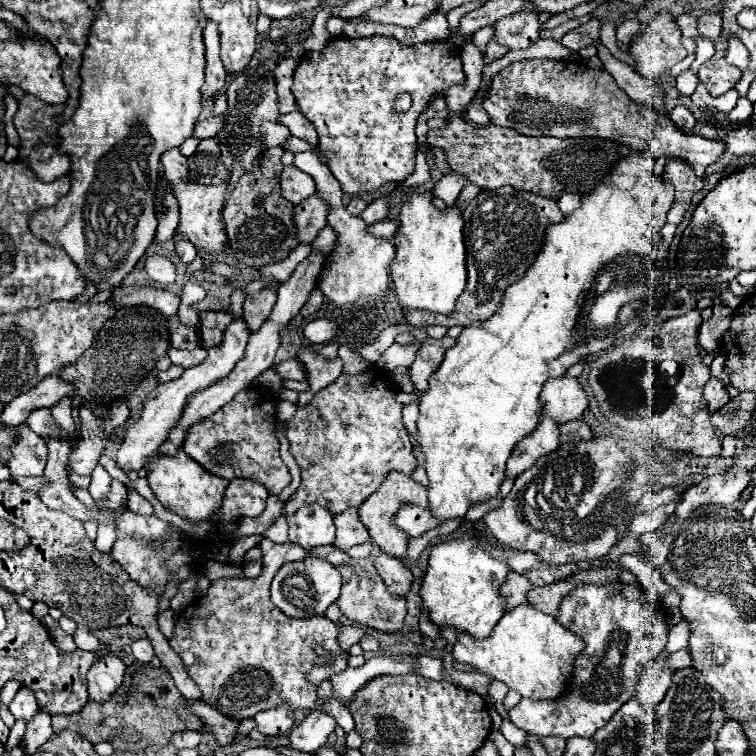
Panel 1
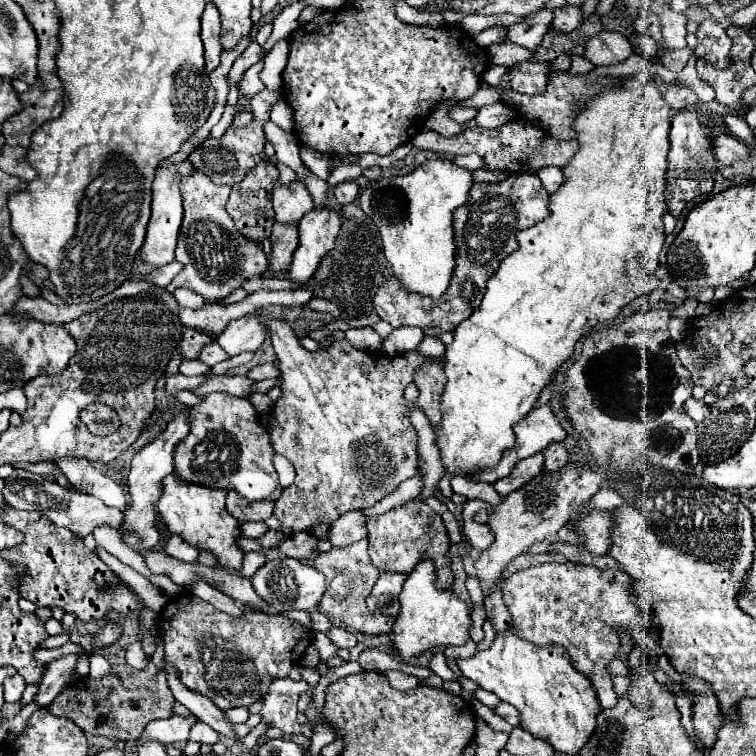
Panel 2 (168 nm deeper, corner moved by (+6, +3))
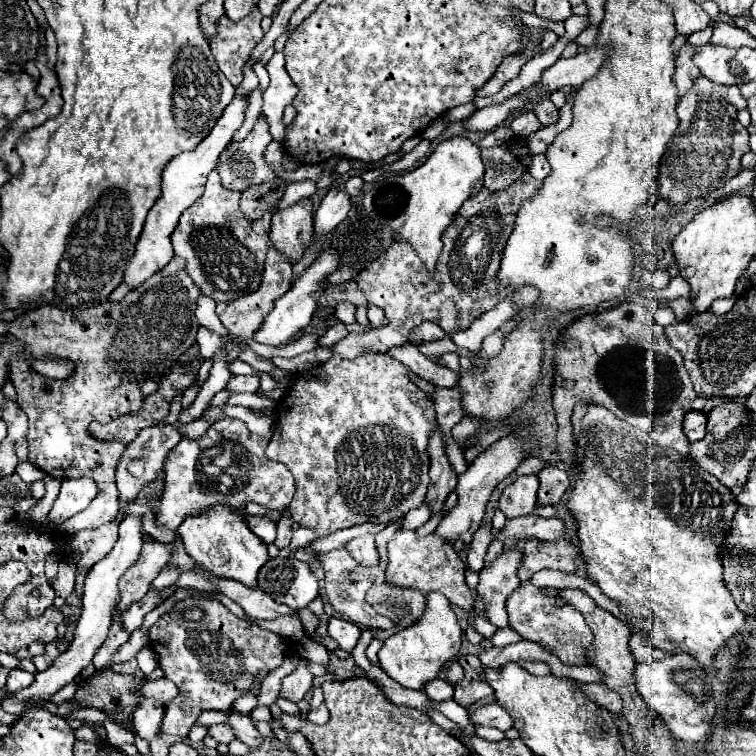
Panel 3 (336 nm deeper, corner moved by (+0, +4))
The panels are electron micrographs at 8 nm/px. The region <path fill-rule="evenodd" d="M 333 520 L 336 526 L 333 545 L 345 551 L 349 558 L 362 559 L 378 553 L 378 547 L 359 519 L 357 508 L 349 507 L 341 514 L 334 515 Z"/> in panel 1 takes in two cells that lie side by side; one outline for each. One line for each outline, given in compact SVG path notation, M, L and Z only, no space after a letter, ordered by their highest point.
M349 507L341 514L333 516L334 525L336 526L333 545L342 551L348 551L350 547L361 545L370 540L370 535L360 521L357 508Z
M370 538L369 541L366 543L361 543L361 545L355 545L354 547L350 547L348 551L346 551L346 554L349 555L349 558L356 559L362 557L369 557L369 555L377 554L378 553L378 547L375 546L372 539Z

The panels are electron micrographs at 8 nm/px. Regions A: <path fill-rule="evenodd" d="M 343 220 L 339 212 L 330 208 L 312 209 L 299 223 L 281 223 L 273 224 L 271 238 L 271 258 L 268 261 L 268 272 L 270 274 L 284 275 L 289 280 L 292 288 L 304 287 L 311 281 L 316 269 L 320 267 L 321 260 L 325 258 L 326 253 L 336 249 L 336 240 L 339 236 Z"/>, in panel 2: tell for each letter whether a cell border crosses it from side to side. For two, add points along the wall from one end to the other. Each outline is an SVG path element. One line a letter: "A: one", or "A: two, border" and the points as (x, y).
A: two, border (298, 223), (298, 243), (284, 274)

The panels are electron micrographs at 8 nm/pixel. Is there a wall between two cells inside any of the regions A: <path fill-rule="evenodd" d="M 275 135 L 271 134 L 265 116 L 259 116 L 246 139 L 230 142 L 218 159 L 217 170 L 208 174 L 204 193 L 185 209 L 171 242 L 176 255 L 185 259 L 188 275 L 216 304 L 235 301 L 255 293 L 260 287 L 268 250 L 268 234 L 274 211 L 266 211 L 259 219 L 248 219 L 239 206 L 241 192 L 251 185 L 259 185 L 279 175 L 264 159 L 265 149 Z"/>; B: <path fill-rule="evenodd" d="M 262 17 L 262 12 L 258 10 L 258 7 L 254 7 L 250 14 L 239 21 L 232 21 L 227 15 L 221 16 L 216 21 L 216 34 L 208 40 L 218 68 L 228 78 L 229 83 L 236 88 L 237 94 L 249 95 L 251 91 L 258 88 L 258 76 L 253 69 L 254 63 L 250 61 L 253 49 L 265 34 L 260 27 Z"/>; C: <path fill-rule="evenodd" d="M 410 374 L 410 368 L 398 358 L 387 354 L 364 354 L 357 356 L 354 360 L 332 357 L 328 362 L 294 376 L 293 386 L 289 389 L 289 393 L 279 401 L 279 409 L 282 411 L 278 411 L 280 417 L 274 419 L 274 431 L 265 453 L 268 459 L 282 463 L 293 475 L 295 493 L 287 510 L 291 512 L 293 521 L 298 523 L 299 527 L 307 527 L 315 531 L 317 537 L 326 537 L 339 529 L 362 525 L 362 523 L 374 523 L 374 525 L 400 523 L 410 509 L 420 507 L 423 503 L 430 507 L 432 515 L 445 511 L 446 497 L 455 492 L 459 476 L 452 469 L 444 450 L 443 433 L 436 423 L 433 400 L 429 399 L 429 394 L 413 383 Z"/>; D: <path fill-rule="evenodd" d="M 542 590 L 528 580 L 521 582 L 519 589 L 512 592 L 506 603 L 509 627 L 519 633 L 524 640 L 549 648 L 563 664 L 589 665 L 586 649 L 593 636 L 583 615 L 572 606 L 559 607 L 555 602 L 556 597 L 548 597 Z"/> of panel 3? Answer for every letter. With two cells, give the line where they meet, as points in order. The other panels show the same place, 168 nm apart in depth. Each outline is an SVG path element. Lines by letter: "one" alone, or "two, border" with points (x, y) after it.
A: two, border (217, 169), (221, 184), (229, 190), (240, 192)
B: two, border (250, 62), (243, 68), (242, 79), (237, 88)
C: two, border (437, 426), (428, 439), (429, 482), (424, 497), (425, 502)
D: one

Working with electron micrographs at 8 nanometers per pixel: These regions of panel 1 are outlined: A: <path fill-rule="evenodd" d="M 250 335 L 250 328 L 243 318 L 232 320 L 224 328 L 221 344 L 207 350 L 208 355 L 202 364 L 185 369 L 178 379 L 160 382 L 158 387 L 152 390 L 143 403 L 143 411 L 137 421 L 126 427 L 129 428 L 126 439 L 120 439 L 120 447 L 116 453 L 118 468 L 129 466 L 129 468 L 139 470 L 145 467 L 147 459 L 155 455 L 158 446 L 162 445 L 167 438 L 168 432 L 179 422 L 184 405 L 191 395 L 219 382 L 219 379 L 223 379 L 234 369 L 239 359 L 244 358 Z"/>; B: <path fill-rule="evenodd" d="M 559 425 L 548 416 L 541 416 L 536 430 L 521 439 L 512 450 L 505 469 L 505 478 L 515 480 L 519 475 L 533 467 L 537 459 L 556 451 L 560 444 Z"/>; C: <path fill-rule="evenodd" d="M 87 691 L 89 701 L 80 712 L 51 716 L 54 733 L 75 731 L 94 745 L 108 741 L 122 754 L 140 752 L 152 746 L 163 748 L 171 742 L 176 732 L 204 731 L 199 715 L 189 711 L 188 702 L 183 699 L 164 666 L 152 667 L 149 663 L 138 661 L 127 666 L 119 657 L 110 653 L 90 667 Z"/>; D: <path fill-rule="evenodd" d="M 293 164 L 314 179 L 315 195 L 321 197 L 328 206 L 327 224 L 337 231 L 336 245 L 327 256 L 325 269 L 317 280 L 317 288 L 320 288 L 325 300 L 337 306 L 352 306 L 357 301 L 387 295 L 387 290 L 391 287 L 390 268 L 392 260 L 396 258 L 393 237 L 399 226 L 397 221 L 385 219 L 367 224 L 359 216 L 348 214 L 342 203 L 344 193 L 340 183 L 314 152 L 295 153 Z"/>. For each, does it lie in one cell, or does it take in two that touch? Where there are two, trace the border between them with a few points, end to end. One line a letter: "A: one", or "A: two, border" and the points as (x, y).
A: one
B: one
C: two, border (127, 666), (122, 682), (109, 698), (102, 701), (89, 700)
D: two, border (369, 224), (369, 231), (373, 235), (392, 240)

